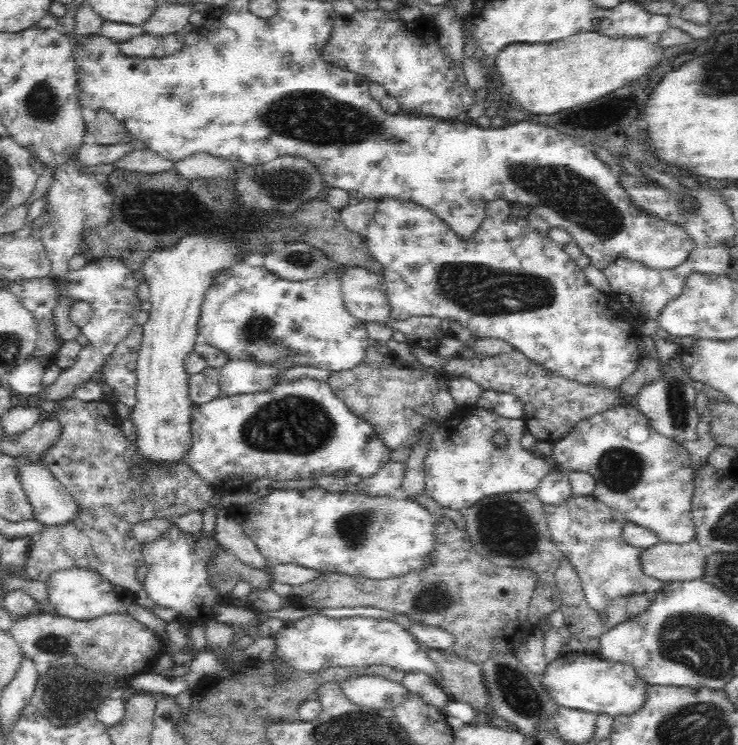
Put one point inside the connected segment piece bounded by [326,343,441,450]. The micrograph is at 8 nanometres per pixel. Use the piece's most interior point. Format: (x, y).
(396, 399)

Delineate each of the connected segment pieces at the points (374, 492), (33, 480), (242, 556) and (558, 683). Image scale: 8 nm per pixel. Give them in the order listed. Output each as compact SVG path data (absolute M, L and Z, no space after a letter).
M390 459L385 462L374 476L364 478L358 484L362 494L370 496L398 495L406 472L406 463Z
M18 460L20 483L34 507L34 519L48 527L73 524L80 516L76 499L54 478L42 464Z
M222 510L216 518L215 535L228 552L232 553L244 566L266 570L268 559L262 556L257 546L242 530L242 527Z
M564 653L546 669L540 679L558 707L566 707L592 714L616 718L640 712L648 700L648 686L632 664L610 662L596 653Z

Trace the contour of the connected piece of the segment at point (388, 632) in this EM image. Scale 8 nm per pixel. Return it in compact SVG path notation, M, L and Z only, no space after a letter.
M322 614L306 616L300 620L286 621L272 636L275 638L275 658L296 672L308 676L327 669L358 669L386 666L405 673L425 672L437 681L437 672L432 663L433 654L415 641L407 630L393 620L379 620L352 616L334 620Z

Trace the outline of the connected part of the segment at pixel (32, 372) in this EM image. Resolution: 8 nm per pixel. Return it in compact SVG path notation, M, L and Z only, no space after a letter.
M31 357L24 364L15 366L7 376L9 391L20 396L40 396L46 387L42 383L45 367Z

